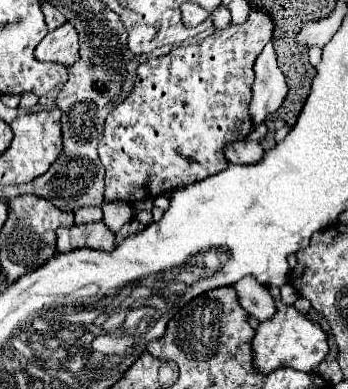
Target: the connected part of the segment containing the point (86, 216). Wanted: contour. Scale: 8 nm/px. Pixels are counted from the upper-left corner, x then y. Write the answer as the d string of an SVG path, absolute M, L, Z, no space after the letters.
M79 207L75 211L75 223L91 223L91 221L101 221L101 207Z

